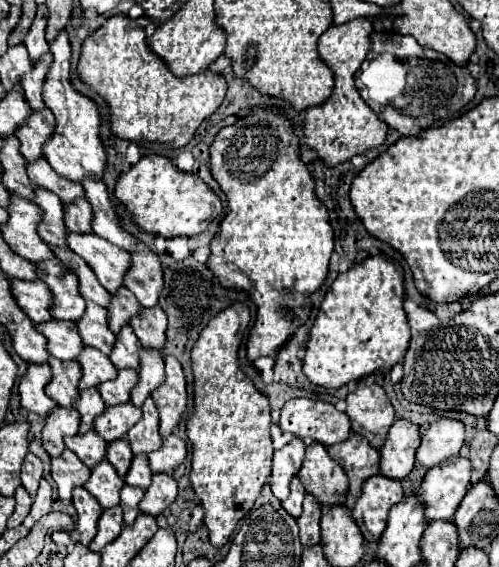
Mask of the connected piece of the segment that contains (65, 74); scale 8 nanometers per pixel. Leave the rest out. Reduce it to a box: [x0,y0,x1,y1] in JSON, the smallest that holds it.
[43,31,107,183]

